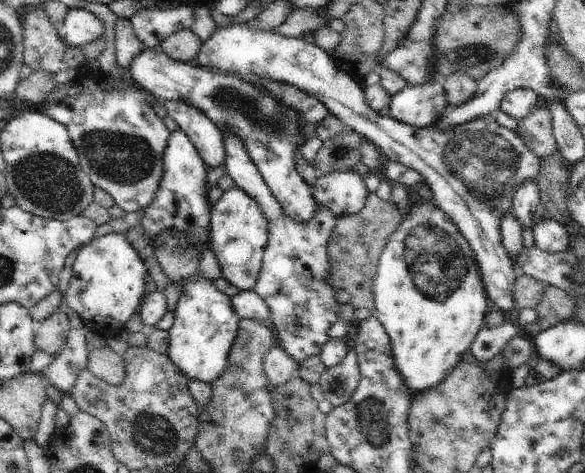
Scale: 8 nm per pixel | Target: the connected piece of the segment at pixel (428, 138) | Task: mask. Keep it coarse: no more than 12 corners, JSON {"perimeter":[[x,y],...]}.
{"perimeter":[[251,24],[197,59],[314,95],[416,169],[491,307],[516,308],[501,218],[541,160],[493,115],[439,130],[373,111],[323,48]]}

